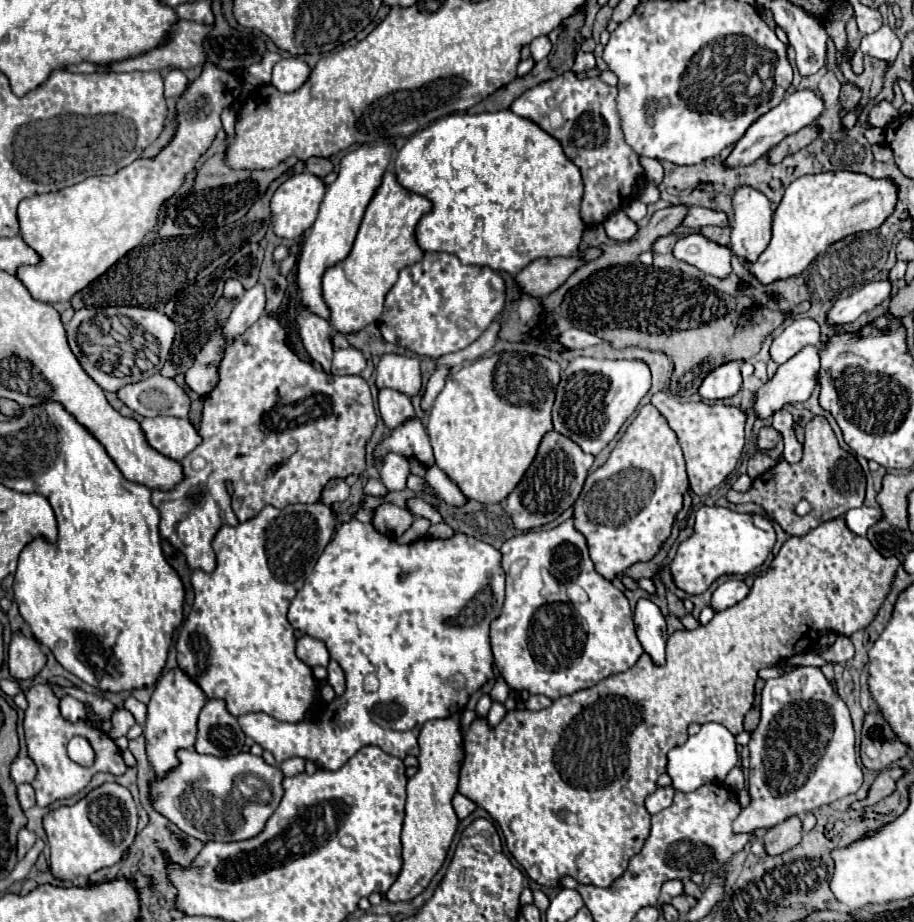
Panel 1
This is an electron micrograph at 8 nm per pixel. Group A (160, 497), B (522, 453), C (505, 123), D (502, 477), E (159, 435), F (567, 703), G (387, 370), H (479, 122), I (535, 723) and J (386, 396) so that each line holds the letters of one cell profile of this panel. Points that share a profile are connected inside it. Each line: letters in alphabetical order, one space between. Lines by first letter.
A
B D
C H
E
F I
G
J

